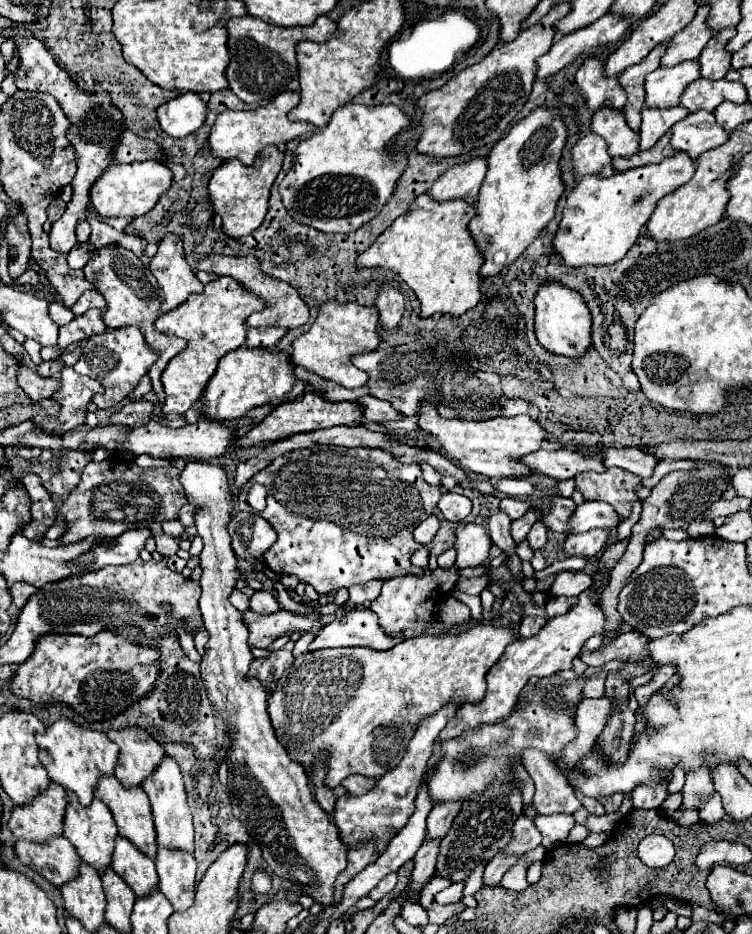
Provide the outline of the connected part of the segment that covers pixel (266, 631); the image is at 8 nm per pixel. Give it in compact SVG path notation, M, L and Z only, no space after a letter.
M278 610L272 616L260 616L260 614L244 614L244 622L250 630L250 646L252 648L268 648L276 638L292 632L316 632L322 628L318 620L288 612L288 610Z

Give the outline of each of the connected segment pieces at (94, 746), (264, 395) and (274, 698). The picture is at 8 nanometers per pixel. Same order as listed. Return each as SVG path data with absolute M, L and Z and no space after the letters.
M60 718L44 734L36 734L40 762L48 772L48 778L78 796L82 806L90 806L94 790L102 776L112 776L118 764L118 746L108 740L104 732L96 732L84 726L76 726L68 718Z
M240 346L232 352L228 352L220 364L212 380L208 382L208 388L204 390L204 406L202 412L210 420L218 422L230 422L236 418L242 418L248 410L262 406L262 404L284 404L290 400L300 398L306 394L308 384L294 374L294 364L290 360L288 352L280 352L276 348L248 348Z
M478 624L462 634L422 634L384 652L368 648L322 648L300 654L294 658L292 670L276 682L276 688L268 698L268 716L274 734L286 748L288 756L306 768L312 768L318 756L326 758L328 772L324 782L328 788L336 788L352 774L380 778L400 764L420 720L436 714L446 704L460 702L460 706L464 706L476 704L484 698L486 672L500 660L508 642L514 640L512 628Z

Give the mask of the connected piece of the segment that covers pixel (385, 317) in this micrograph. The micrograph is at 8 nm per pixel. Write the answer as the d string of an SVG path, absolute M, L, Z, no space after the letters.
M380 284L378 296L376 296L376 308L380 314L382 328L390 330L400 324L400 318L404 314L404 296L402 292L392 284Z

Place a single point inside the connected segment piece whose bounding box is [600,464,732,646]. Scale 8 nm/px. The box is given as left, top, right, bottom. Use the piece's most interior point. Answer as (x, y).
(678, 498)

